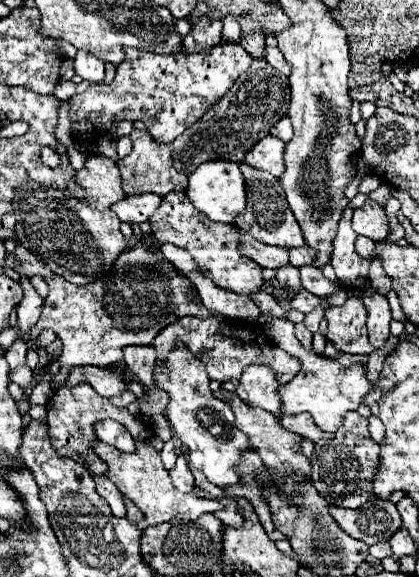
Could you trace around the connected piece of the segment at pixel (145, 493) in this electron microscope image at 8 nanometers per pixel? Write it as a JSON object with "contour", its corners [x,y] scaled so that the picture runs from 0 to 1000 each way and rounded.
{"contour":[[[229,764],[220,782],[258,806],[253,827],[282,844],[282,851],[305,861],[339,889],[344,899],[329,906],[334,917],[348,917],[358,910],[382,910],[411,899],[444,899],[463,903],[487,889],[511,889],[530,882],[530,872],[506,865],[473,865],[463,854],[425,854],[406,834],[401,816],[387,806],[382,785],[358,771],[358,764],[329,764],[329,775],[320,785],[291,785],[243,764]]]}

